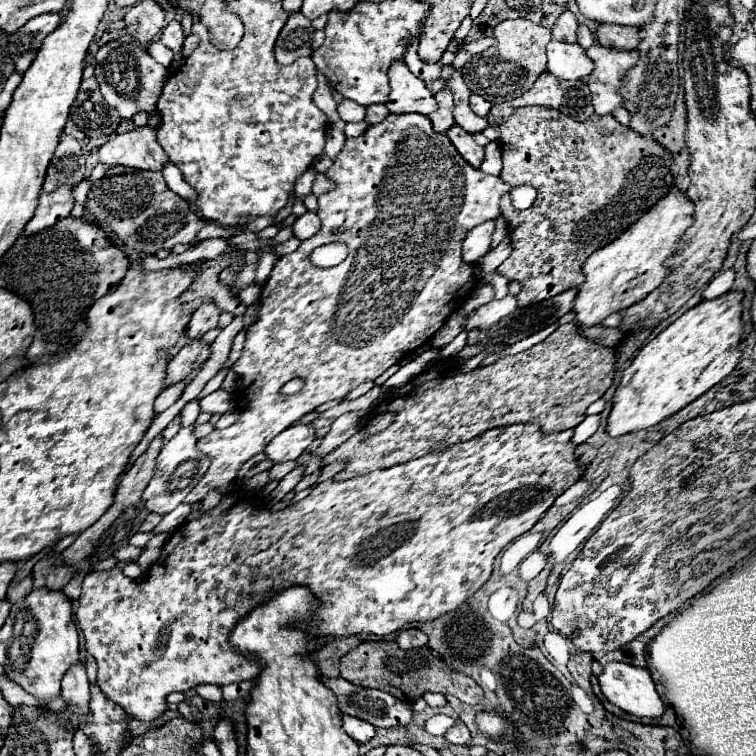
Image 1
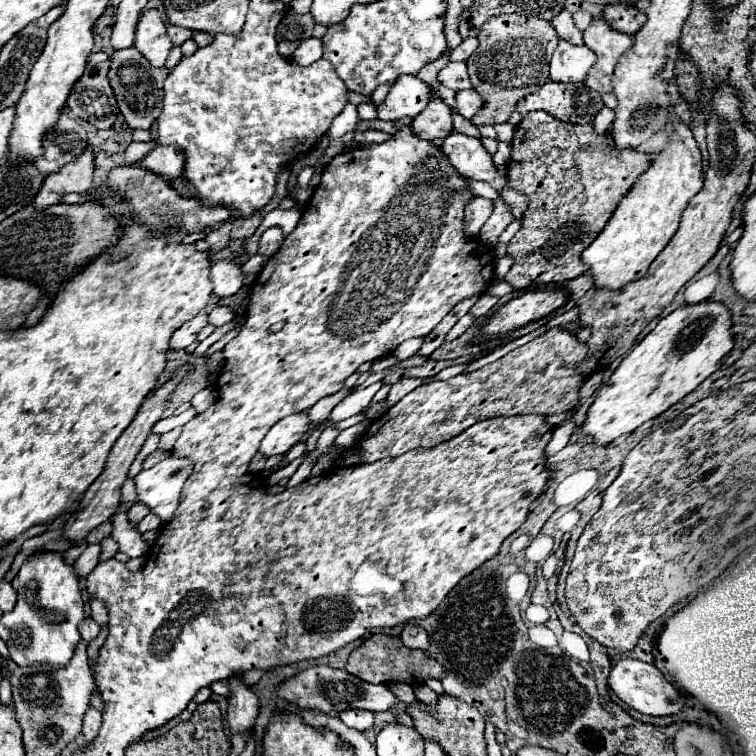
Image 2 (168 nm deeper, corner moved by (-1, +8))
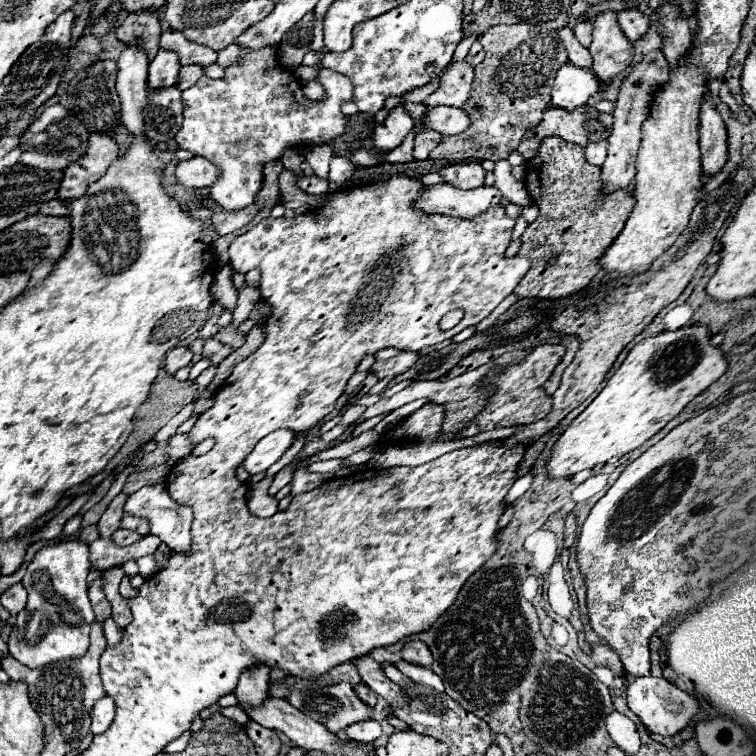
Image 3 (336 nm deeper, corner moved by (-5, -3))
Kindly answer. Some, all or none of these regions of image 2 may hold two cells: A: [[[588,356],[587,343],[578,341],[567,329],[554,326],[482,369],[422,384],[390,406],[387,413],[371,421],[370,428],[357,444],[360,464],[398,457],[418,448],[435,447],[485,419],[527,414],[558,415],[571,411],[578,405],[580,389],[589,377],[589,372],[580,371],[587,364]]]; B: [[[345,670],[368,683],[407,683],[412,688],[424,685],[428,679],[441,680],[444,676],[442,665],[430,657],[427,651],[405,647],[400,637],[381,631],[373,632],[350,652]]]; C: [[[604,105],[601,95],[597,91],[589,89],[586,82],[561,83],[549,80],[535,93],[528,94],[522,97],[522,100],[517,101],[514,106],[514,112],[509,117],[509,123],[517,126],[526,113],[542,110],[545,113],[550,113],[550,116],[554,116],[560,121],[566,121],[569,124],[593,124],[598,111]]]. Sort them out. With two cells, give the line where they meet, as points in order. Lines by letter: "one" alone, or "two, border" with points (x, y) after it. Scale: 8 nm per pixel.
A: one
B: one
C: one

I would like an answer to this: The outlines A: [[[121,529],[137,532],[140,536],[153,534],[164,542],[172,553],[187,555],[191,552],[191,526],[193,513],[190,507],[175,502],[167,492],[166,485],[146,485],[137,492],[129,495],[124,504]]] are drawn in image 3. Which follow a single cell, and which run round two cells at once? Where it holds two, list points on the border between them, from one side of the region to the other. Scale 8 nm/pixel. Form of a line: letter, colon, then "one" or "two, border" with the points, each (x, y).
A: two, border (124, 511), (144, 518), (149, 525), (150, 533)

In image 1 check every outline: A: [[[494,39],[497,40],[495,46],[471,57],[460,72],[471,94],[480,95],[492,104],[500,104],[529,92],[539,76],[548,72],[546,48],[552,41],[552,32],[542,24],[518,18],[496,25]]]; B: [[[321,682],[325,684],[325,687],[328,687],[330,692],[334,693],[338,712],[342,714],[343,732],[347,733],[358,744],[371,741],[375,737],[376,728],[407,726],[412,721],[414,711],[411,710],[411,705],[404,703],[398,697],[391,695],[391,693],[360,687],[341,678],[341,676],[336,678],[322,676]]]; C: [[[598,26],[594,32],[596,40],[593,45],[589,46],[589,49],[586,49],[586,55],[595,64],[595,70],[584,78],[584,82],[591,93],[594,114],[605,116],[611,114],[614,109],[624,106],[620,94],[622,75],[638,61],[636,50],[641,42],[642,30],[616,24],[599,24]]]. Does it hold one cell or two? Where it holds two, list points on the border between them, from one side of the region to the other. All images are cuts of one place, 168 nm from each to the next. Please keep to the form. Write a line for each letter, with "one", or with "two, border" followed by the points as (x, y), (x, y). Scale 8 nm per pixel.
A: one
B: two, border (342, 716), (350, 715), (361, 718), (375, 728)
C: two, border (595, 40), (604, 46), (636, 49)

